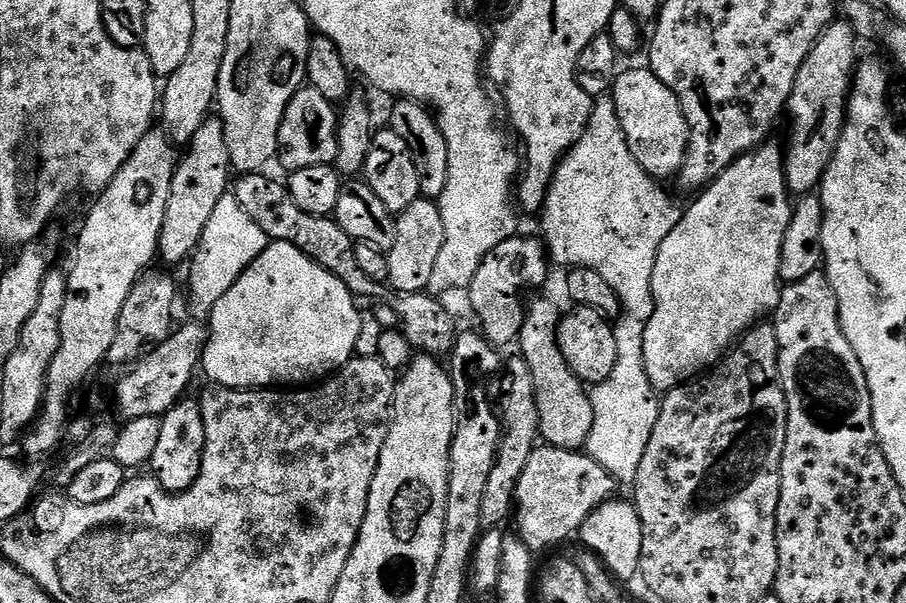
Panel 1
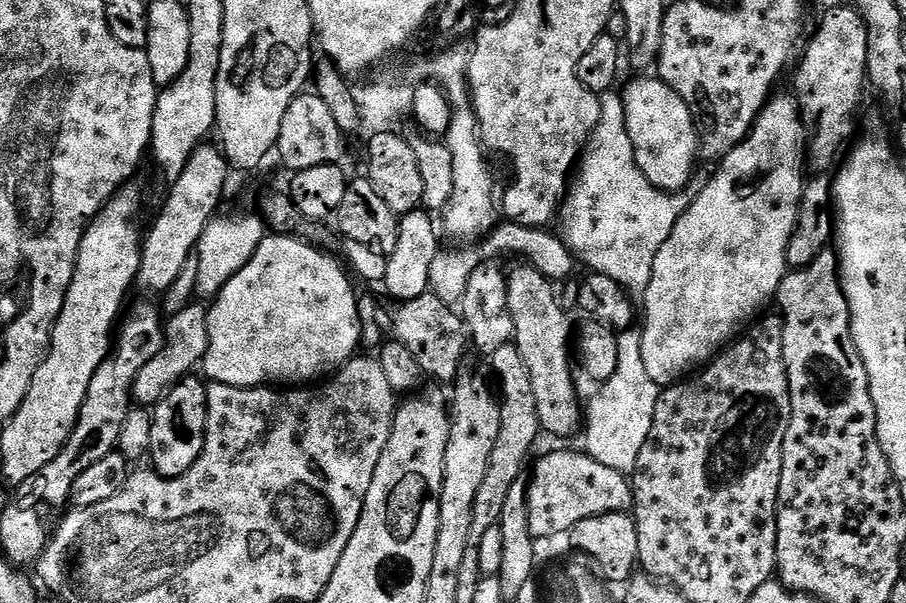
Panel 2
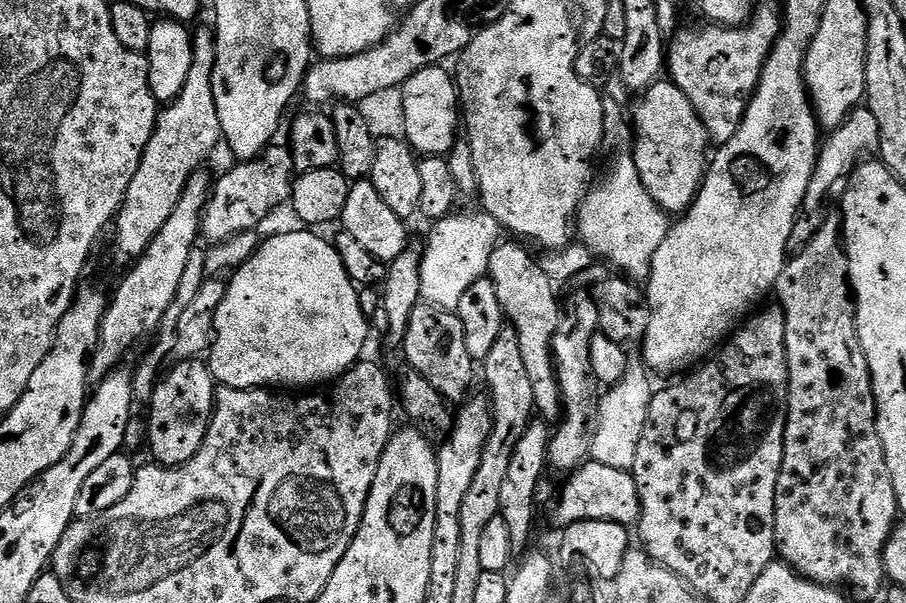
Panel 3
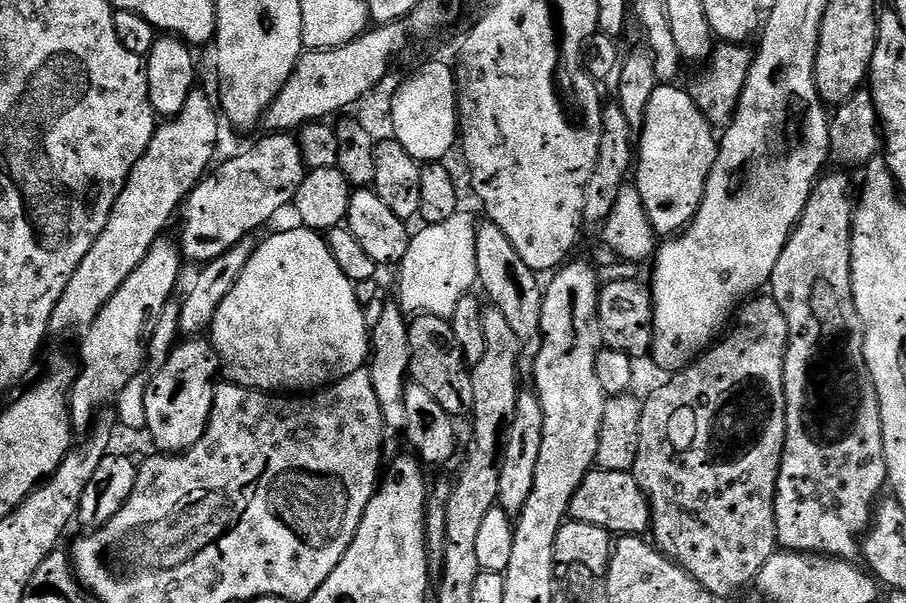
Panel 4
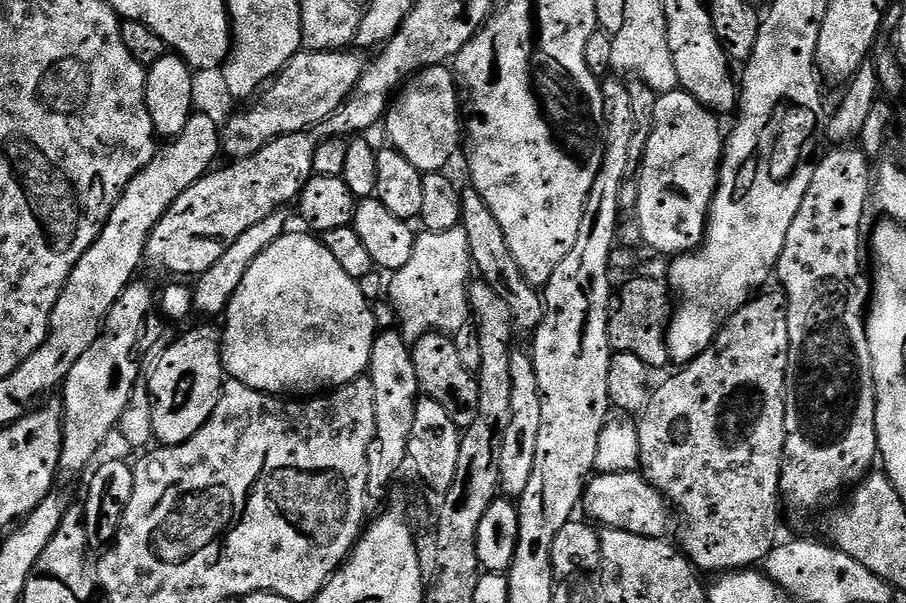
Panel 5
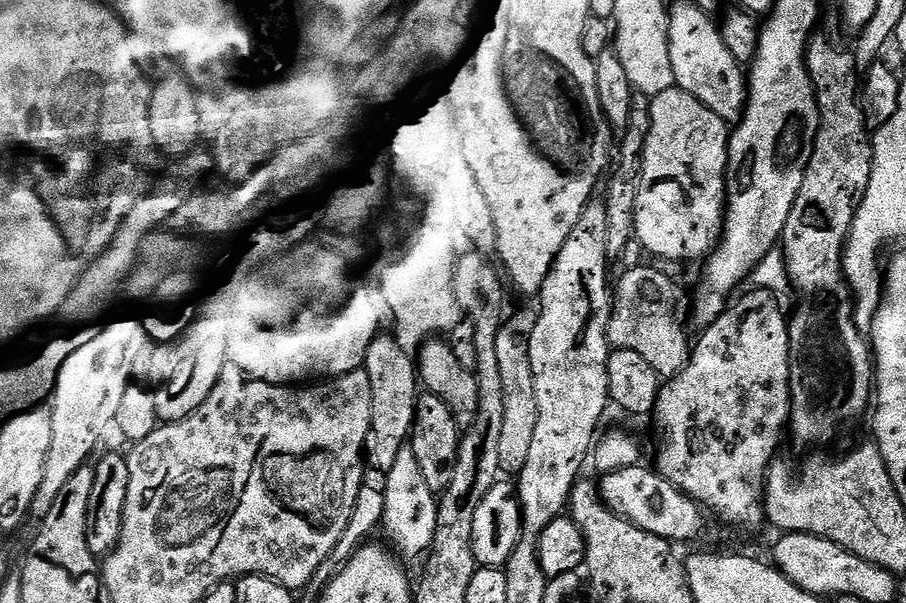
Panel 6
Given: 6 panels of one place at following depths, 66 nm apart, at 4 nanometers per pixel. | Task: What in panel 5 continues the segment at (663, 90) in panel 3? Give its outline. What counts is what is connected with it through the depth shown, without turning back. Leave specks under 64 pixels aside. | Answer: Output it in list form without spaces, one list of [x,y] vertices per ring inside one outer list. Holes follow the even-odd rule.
[[[683,90],[674,92],[661,92],[657,95],[654,106],[654,126],[650,138],[646,142],[646,154],[638,169],[638,187],[636,189],[636,206],[634,215],[640,223],[640,236],[656,252],[661,252],[667,258],[675,258],[687,252],[695,252],[704,243],[704,232],[708,229],[708,212],[712,208],[712,199],[716,193],[716,188],[720,184],[720,160],[724,156],[724,146],[726,143],[725,133],[720,133],[720,124],[717,113],[710,112],[701,106],[691,94]]]

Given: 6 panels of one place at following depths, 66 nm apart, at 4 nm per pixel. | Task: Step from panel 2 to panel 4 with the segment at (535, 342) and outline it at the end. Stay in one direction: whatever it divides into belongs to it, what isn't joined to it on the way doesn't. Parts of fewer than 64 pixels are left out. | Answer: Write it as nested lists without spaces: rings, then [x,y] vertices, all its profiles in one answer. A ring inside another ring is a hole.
[[[491,222],[481,223],[477,227],[477,274],[479,287],[482,286],[488,291],[488,296],[492,299],[489,301],[499,308],[506,322],[510,322],[510,327],[514,334],[518,334],[521,345],[528,346],[531,340],[539,341],[544,324],[544,288],[536,281],[539,280],[537,273],[532,272],[530,266],[522,262],[522,258],[518,258],[518,250],[514,250],[510,238],[506,238],[506,234],[502,234],[502,230],[498,230],[498,226]]]

